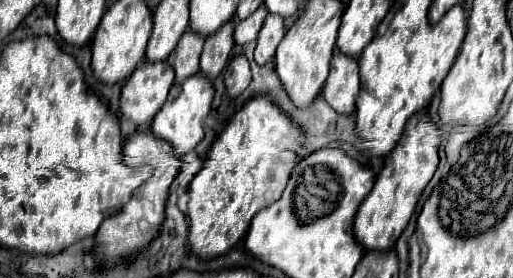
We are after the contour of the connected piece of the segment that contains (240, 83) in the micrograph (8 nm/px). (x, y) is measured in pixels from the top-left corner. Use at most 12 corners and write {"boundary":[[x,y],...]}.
{"boundary":[[237,55],[225,69],[225,91],[233,99],[249,85],[249,61]]}

